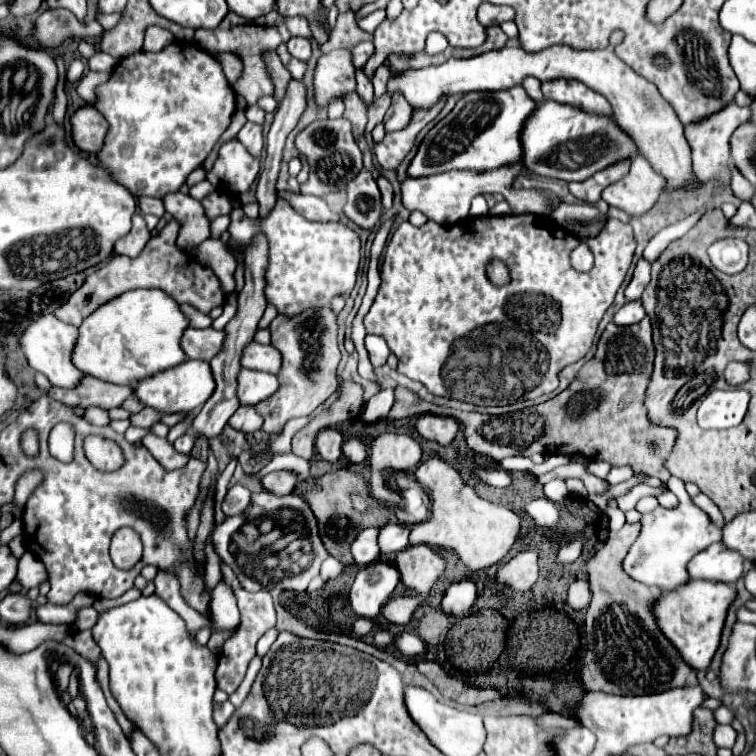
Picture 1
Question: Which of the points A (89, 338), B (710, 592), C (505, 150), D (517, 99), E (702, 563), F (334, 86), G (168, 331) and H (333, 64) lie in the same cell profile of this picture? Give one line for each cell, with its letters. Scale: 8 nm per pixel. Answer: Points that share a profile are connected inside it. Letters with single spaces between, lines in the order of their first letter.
A G
B
C D
E
F H

